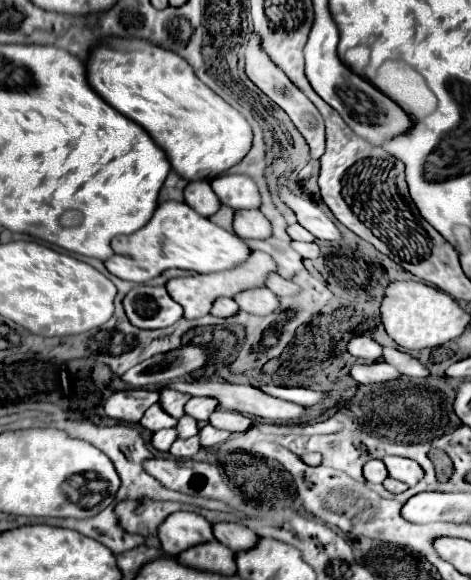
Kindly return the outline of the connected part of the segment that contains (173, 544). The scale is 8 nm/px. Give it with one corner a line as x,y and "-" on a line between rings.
173,513
159,527
159,539
165,553
177,557
183,549
197,547
201,543
215,541
213,527
207,519
197,513

